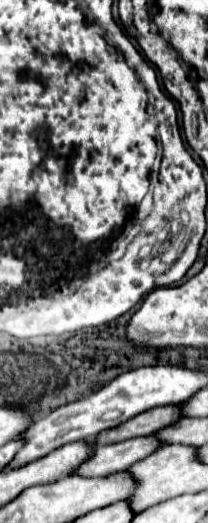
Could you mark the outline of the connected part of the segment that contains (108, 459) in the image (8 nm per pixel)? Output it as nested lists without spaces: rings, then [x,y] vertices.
[[[142,436],[142,438],[130,438],[124,442],[98,446],[98,454],[78,470],[78,474],[88,476],[106,476],[118,470],[126,470],[132,464],[140,462],[142,458],[148,458],[156,450],[160,450],[164,444],[156,436]]]

